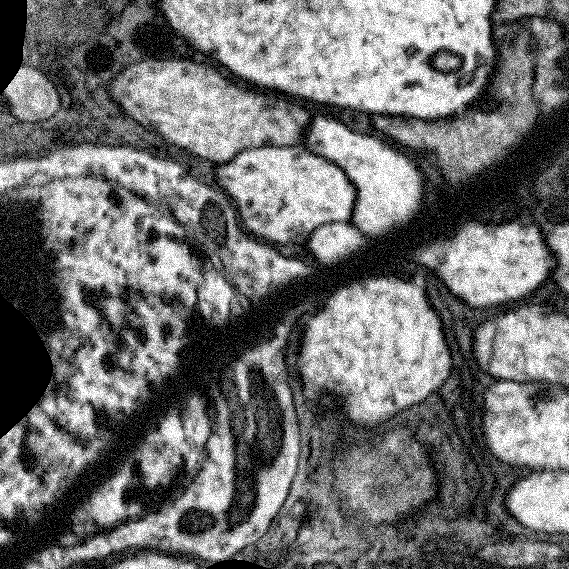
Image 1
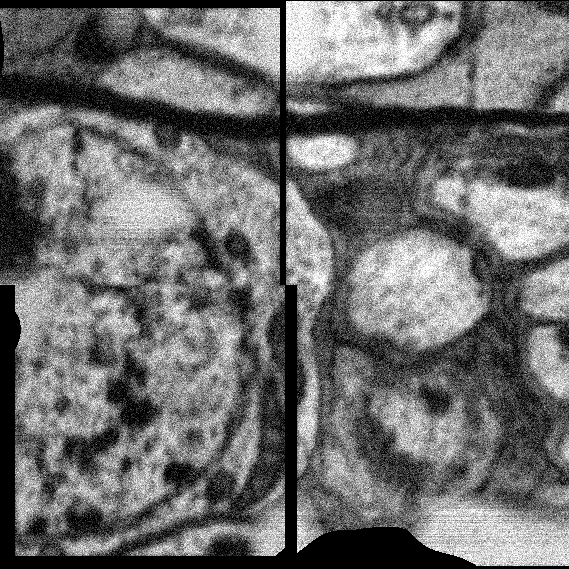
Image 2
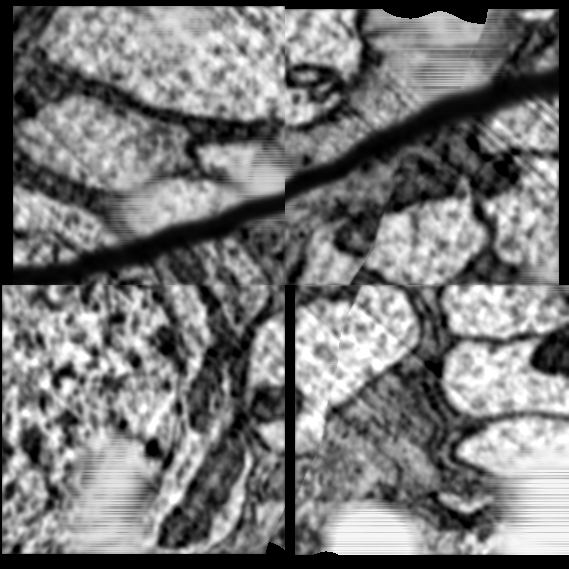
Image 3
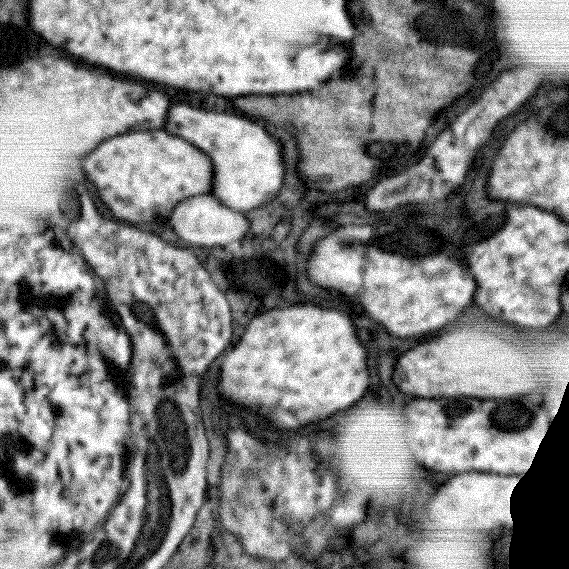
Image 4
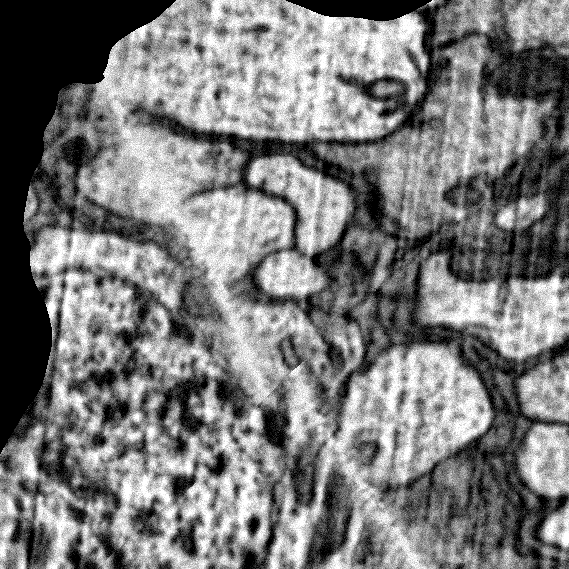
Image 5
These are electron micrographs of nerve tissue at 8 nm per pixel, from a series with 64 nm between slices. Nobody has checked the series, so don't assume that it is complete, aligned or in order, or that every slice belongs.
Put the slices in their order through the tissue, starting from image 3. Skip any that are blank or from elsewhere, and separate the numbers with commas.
3, 5, 1, 4, 2

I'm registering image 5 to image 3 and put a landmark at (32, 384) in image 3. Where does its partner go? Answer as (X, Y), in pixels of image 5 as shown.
(104, 486)

